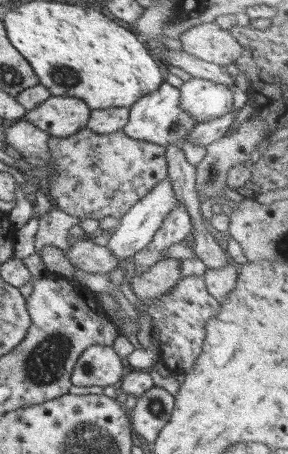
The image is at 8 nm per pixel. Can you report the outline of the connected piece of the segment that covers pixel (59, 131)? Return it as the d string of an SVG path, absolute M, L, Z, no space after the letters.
M50 95L25 111L24 120L50 137L64 138L86 128L88 115L90 108L79 98Z

